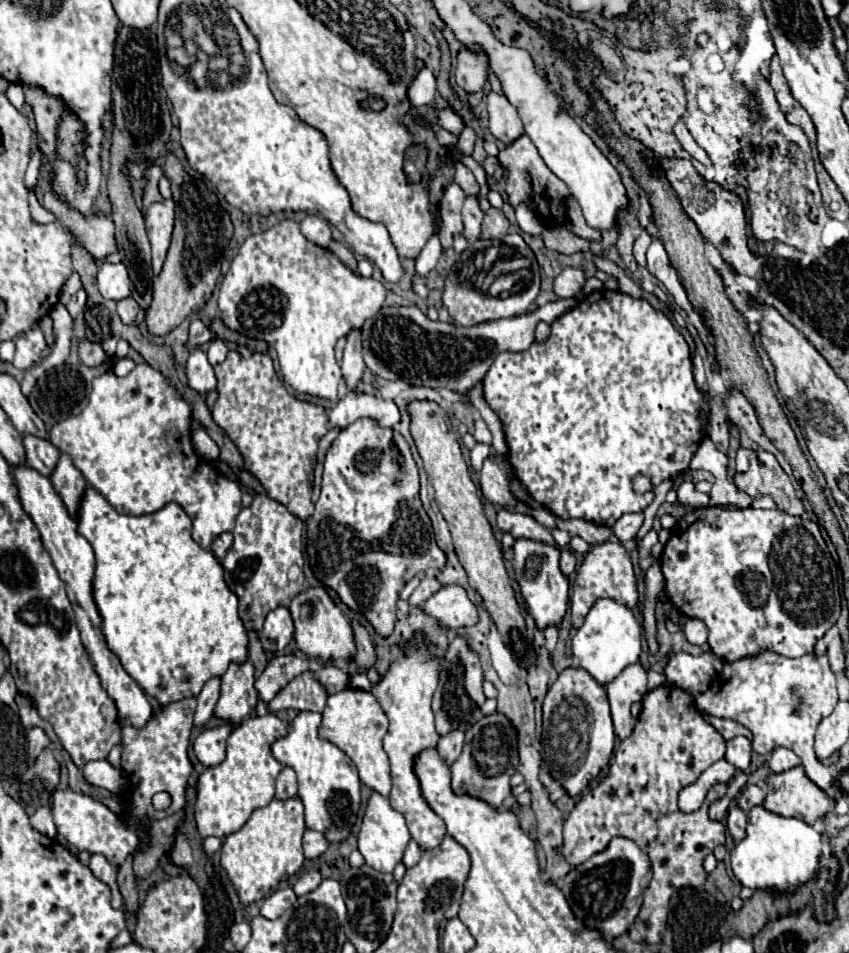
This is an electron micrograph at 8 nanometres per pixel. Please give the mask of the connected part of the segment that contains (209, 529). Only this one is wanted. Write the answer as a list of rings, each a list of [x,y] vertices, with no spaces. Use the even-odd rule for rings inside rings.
[[[137,365],[127,377],[117,377],[113,371],[103,373],[93,381],[93,391],[87,407],[75,415],[59,421],[49,437],[51,443],[67,453],[73,465],[83,473],[87,485],[97,489],[117,513],[149,515],[167,503],[179,503],[193,521],[193,539],[209,549],[213,539],[225,531],[233,531],[235,517],[241,511],[241,489],[223,477],[209,461],[199,457],[191,445],[191,403],[187,403],[177,389],[151,365]]]

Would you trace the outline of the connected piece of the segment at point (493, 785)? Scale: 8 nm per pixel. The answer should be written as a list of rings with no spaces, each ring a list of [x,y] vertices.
[[[501,713],[483,717],[465,733],[463,753],[451,765],[451,789],[457,795],[467,793],[489,803],[491,807],[499,807],[503,799],[511,793],[509,779],[517,771],[517,765],[517,731],[509,723],[509,719]]]

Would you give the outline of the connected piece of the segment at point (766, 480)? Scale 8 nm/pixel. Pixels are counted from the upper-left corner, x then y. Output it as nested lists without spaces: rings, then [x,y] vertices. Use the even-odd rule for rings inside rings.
[[[753,451],[749,457],[749,469],[745,473],[735,473],[733,483],[753,499],[759,499],[763,495],[773,497],[779,509],[789,515],[799,517],[805,511],[787,473],[781,469],[773,453]]]

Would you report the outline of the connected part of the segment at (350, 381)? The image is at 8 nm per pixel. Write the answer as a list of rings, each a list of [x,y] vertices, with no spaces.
[[[353,329],[347,335],[345,355],[341,359],[341,373],[343,373],[343,379],[349,389],[353,389],[353,391],[359,389],[363,371],[365,371],[365,363],[363,363],[363,353],[361,353],[361,331]]]

